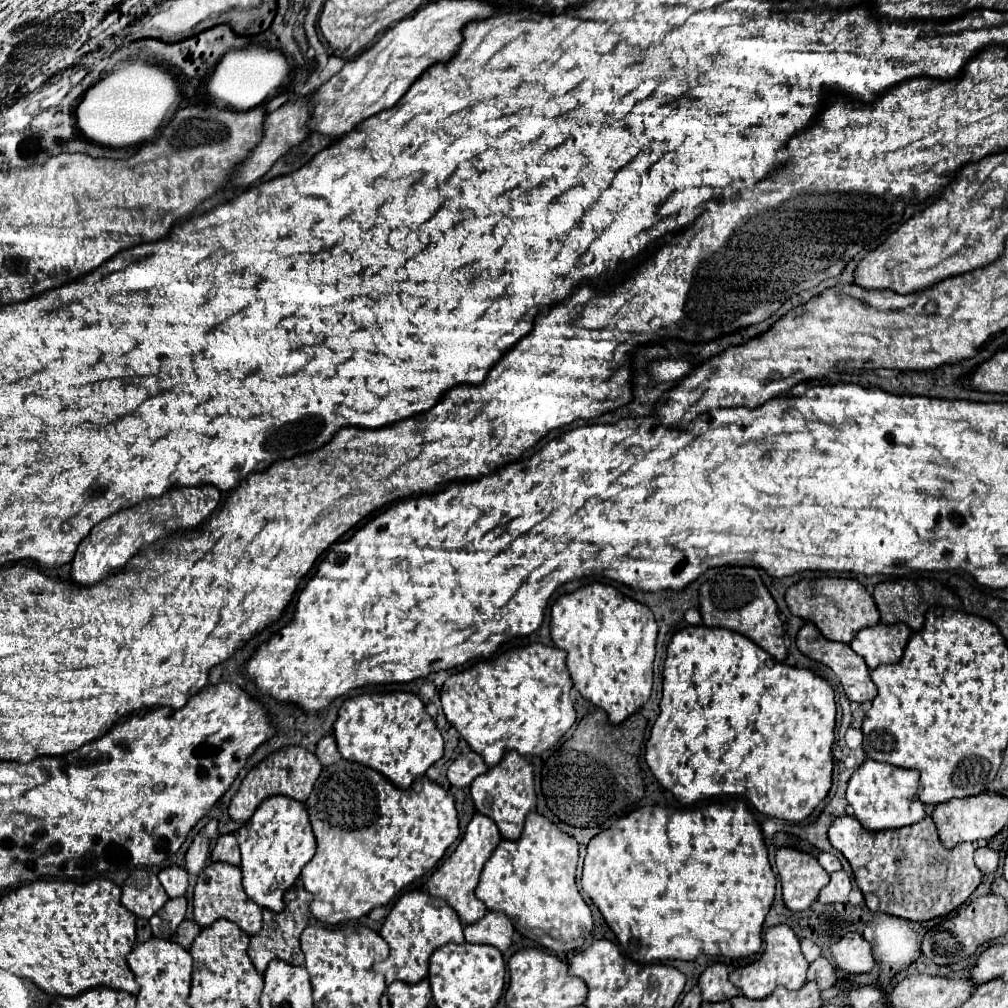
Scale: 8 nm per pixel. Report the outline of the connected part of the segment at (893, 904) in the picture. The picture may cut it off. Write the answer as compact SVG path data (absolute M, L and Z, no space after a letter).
M841 816L829 828L829 842L851 864L869 910L905 920L921 922L949 914L971 896L983 876L973 862L975 846L965 842L953 850L945 850L929 816L913 826L881 832L865 830L855 816Z

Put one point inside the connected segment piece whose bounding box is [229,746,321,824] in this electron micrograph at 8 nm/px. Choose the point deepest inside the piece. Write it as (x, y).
(292, 771)

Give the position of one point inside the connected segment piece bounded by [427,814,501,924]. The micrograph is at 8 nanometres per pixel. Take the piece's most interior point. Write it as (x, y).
(455, 881)

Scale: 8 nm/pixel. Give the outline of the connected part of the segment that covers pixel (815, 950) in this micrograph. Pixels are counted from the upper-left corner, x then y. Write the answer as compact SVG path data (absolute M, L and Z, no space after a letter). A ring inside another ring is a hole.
M809 938L801 940L801 948L803 948L803 954L805 954L805 958L809 962L813 962L813 960L817 960L821 956L821 948L813 940L809 940Z

